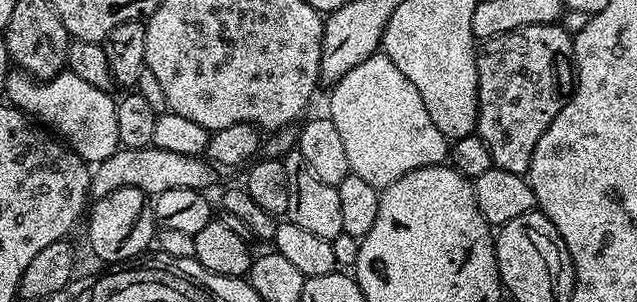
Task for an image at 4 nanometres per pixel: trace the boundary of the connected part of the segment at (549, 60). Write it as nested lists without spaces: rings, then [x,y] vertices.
[[[551,22],[550,24],[530,24],[526,28],[514,28],[514,32],[502,32],[493,38],[485,38],[479,43],[476,51],[476,67],[478,68],[478,116],[476,117],[475,133],[479,134],[481,140],[490,150],[492,165],[497,170],[514,172],[515,174],[527,175],[530,168],[530,160],[534,156],[534,148],[538,140],[542,140],[542,132],[550,128],[550,120],[562,112],[562,108],[571,98],[574,89],[574,59],[572,57],[573,35],[563,30],[560,24]]]

